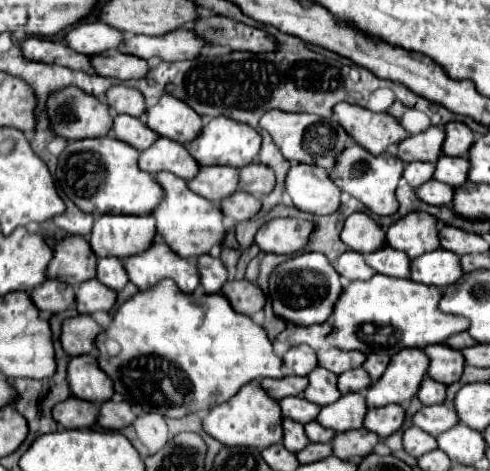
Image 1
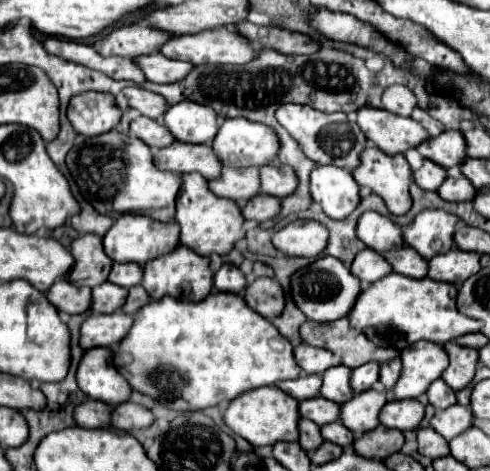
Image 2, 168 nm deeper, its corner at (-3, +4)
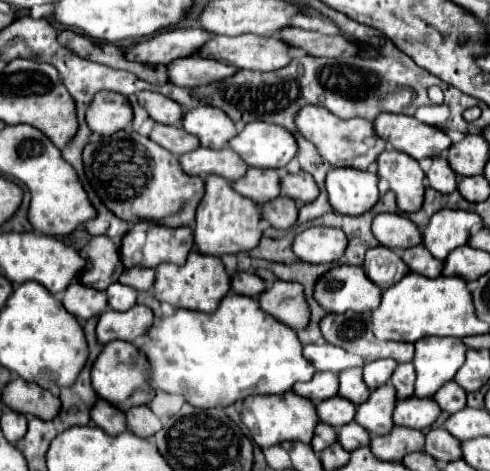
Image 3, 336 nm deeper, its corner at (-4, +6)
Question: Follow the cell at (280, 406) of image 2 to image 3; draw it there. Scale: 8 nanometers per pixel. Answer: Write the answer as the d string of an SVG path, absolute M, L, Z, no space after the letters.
M287 391L283 395L251 395L251 397L247 397L241 407L241 421L247 425L253 441L261 449L283 443L283 441L309 443L313 437L313 427L317 425L315 405L309 399L299 397L293 391Z

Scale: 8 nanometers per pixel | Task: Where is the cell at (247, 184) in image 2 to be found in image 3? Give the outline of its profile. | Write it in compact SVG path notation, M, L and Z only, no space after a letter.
M247 169L247 173L233 181L231 187L257 205L279 197L279 175L275 169Z

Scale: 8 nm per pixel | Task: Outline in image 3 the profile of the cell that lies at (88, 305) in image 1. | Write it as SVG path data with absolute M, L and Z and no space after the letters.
M113 283L107 287L107 299L109 299L109 307L113 311L127 311L135 305L135 299L137 299L137 291L127 287L127 285L121 285L121 283Z

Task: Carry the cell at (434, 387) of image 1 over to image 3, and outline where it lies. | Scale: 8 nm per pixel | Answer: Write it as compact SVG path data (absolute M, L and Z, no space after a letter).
M447 381L435 395L433 399L437 401L437 405L441 407L441 411L447 413L455 413L459 409L465 407L465 391L455 383L455 381Z

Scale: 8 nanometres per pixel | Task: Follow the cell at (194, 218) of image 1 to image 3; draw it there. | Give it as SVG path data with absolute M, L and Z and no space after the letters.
M207 175L205 195L197 207L195 227L193 227L193 239L195 239L197 251L203 255L217 255L217 257L225 253L251 251L261 239L261 231L257 229L259 219L261 219L259 207L251 199L235 193L227 179L219 175Z

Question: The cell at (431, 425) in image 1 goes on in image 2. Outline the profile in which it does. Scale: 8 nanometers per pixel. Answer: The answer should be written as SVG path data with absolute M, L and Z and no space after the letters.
M452 405L448 409L436 411L430 425L434 431L438 431L444 439L450 441L454 435L460 435L462 431L466 431L474 425L474 415L472 415L470 407Z

